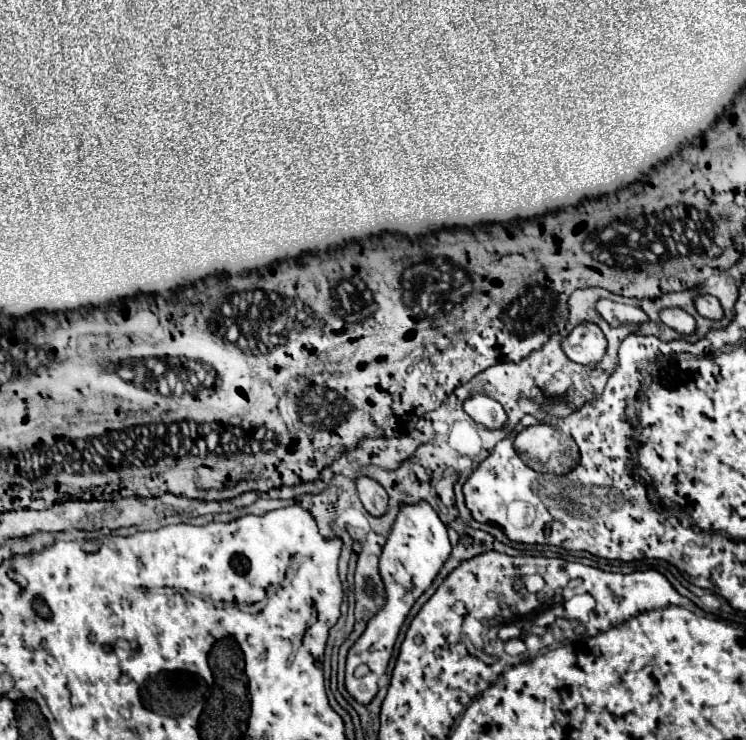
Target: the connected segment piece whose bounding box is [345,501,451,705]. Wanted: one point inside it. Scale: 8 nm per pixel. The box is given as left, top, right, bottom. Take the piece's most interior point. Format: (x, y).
(418, 546)

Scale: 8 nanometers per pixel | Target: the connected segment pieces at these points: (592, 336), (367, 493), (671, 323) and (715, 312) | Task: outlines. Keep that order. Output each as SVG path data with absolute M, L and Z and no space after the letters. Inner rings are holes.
M587 323L575 327L563 339L563 351L579 365L597 365L607 351L607 341L597 325Z
M359 477L357 479L357 491L359 491L361 503L369 515L381 517L387 513L387 499L389 497L377 481L373 481L369 477Z
M663 309L661 321L681 335L693 335L695 327L697 327L695 319L689 313L685 313L683 309Z
M711 295L697 297L695 307L697 307L699 315L701 315L701 317L705 317L705 319L719 321L719 319L723 317L723 307L721 307L721 303L719 303L719 299L717 299L717 297L711 297Z

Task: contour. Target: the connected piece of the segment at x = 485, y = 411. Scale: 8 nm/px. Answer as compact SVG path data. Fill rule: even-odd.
M483 395L469 397L463 403L463 409L475 423L481 423L483 427L487 427L491 431L501 429L507 421L505 409L497 401L491 401L491 397L483 397Z

